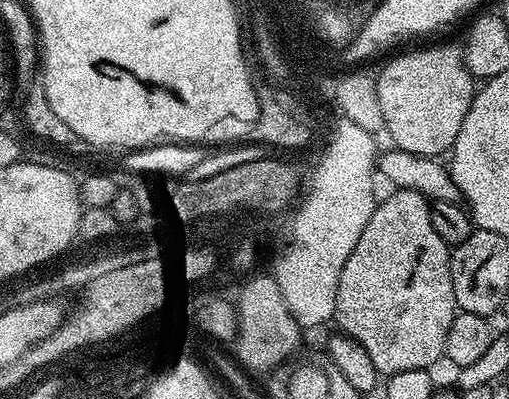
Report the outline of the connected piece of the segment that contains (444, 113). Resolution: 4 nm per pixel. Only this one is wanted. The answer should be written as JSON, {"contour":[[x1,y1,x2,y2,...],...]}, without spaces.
{"contour":[[441,44,438,48,421,48,418,52,405,52,402,56,397,56,394,60,389,60,381,68,381,73,376,73,375,79,377,81,379,107,382,111,382,118,384,120,384,131,389,132,389,136,394,140,396,147,403,152,410,152,416,156,431,156,434,158,440,157,440,152,448,153,452,149,455,138,459,134,459,130,463,126,463,118,467,114,467,110,473,101,473,94,475,91,475,77,469,73,469,69,465,66,465,57,462,49,457,48,453,44]]}

